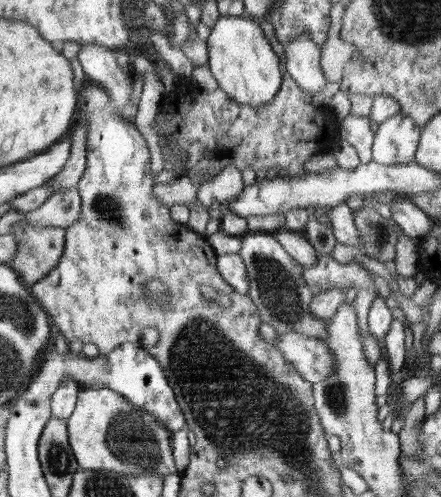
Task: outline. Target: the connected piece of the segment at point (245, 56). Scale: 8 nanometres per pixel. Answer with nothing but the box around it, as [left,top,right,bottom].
[206,16,280,108]

